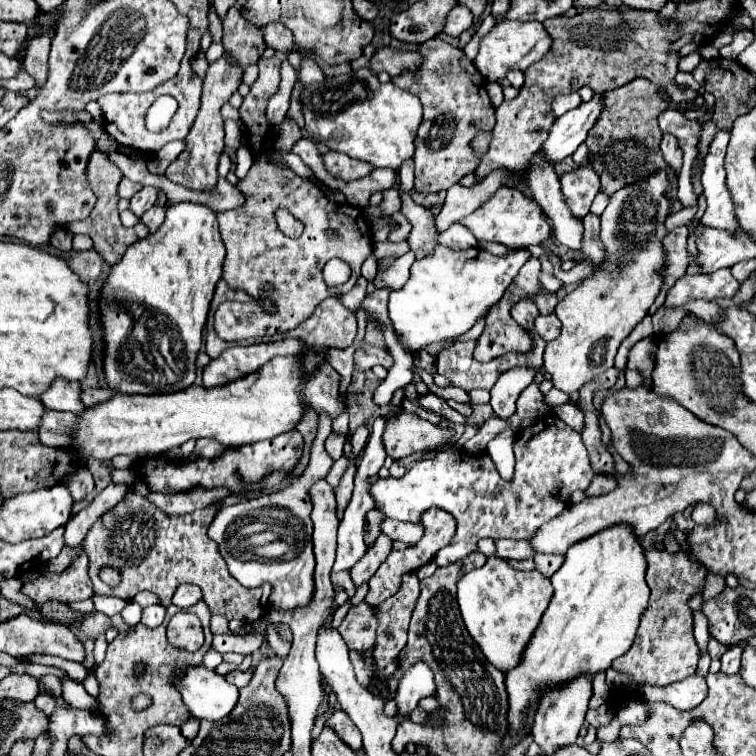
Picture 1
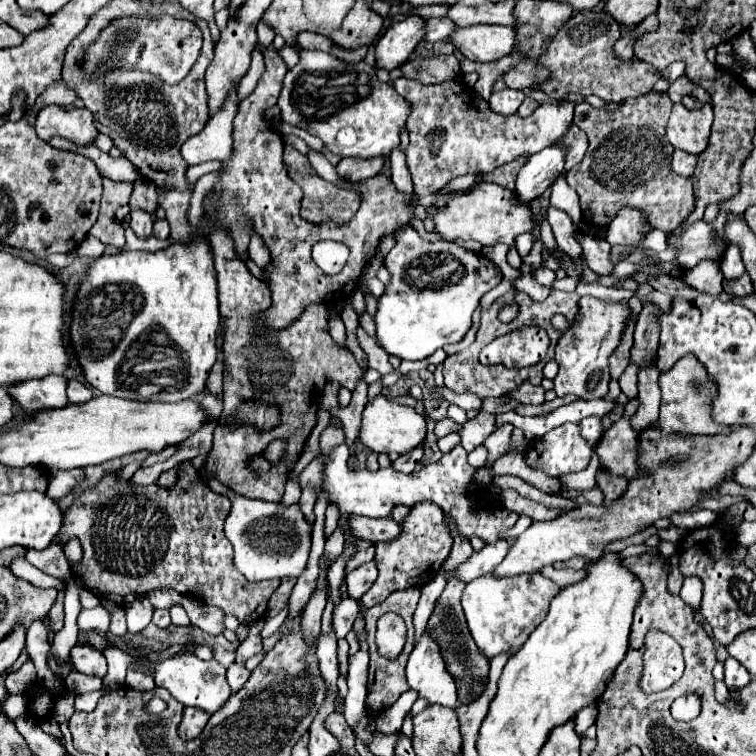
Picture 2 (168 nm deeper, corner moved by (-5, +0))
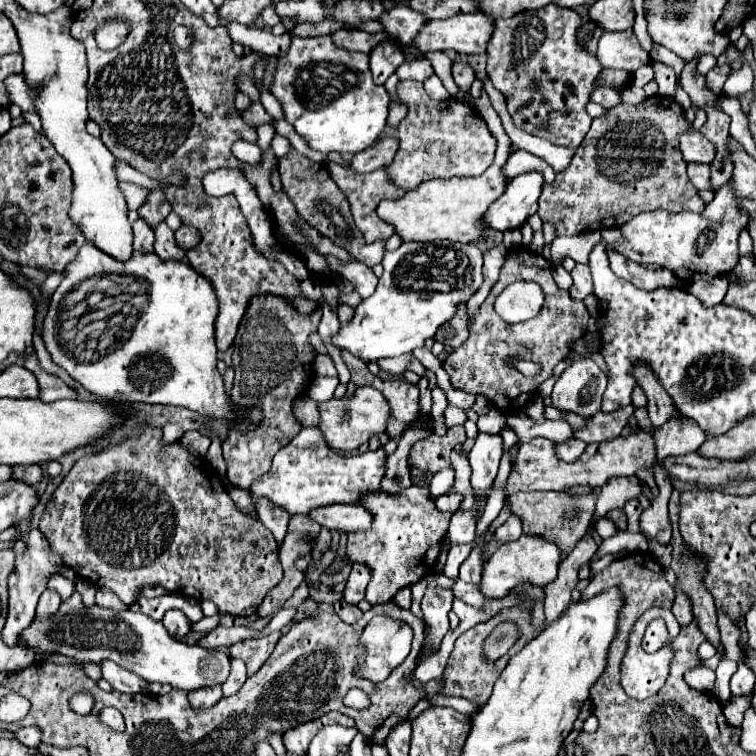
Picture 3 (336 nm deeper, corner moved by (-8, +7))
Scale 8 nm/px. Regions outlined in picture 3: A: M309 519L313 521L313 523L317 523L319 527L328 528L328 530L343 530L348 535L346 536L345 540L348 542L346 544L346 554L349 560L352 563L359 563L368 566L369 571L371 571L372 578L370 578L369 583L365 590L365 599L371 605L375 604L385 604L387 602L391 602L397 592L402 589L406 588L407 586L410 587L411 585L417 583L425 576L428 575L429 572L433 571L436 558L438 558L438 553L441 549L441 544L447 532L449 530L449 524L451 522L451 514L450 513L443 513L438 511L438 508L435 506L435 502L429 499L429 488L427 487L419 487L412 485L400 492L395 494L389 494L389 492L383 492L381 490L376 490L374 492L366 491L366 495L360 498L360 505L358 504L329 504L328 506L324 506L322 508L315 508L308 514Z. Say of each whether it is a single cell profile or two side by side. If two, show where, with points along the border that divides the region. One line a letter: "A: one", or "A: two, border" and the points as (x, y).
A: two, border (360, 505), (371, 515), (370, 525), (366, 529), (346, 532)

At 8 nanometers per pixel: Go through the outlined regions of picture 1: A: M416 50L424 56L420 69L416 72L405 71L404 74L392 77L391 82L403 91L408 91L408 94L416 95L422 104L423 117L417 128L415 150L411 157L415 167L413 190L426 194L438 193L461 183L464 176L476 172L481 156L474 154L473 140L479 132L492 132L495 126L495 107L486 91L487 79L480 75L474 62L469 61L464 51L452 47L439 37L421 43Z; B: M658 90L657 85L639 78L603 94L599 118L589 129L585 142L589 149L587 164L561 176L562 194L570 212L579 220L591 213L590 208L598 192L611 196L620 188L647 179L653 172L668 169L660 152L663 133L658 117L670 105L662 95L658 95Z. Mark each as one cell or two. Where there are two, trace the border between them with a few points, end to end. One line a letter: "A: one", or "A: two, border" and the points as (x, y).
A: one
B: two, border (587, 164), (597, 174), (599, 191)

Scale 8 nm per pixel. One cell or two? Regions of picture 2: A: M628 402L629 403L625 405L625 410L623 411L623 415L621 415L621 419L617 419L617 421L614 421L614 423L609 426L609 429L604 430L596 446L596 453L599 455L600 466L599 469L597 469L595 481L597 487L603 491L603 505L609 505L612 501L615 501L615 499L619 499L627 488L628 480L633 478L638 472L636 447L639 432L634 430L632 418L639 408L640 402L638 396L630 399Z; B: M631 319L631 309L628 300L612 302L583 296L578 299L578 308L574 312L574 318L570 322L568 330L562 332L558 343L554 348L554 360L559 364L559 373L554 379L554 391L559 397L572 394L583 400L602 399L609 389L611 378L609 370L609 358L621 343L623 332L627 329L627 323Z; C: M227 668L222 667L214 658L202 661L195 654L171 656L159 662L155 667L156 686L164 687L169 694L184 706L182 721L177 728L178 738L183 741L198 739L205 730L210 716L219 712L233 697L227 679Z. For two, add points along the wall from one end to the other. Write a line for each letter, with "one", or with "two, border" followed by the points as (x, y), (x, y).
A: two, border (600, 466), (614, 474), (622, 474), (628, 479)
B: one
C: two, border (184, 706), (195, 706), (209, 716)

